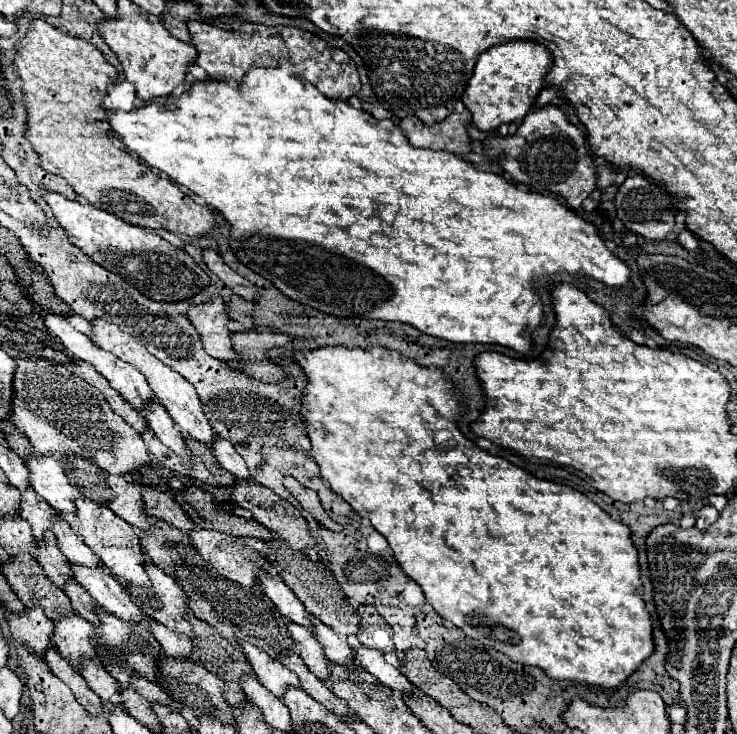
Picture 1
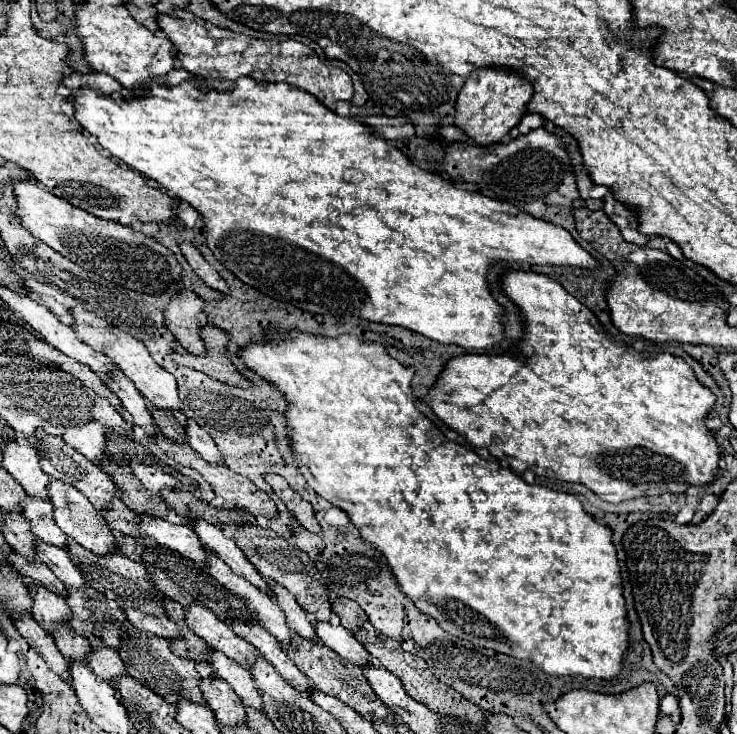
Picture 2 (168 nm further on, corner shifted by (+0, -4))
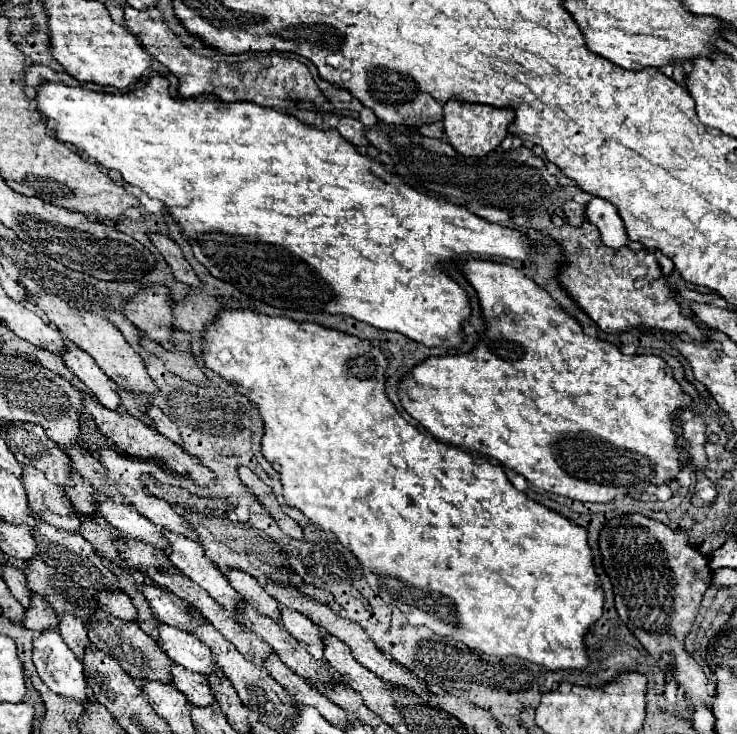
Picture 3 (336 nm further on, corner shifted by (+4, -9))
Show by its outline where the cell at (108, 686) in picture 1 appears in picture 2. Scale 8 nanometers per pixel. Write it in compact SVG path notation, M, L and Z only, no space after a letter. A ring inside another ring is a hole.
M61 625L61 627L55 627L53 639L55 639L57 649L61 651L61 655L63 655L65 659L77 657L77 659L81 659L81 661L85 663L83 655L87 655L87 647L91 647L85 637L77 635L69 625Z

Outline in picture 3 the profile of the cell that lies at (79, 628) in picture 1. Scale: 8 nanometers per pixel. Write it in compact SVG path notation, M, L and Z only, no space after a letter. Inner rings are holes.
M3 566L1 568L1 576L7 582L11 594L21 602L21 606L29 608L33 592L27 588L27 576L25 576L25 572L21 568L17 568L17 566Z

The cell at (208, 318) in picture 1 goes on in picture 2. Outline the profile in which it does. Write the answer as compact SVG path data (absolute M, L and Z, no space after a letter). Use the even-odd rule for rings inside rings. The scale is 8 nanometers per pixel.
M187 289L175 295L163 311L165 327L173 333L173 337L181 343L185 351L195 355L203 355L203 341L199 339L201 317L203 317L203 299Z

